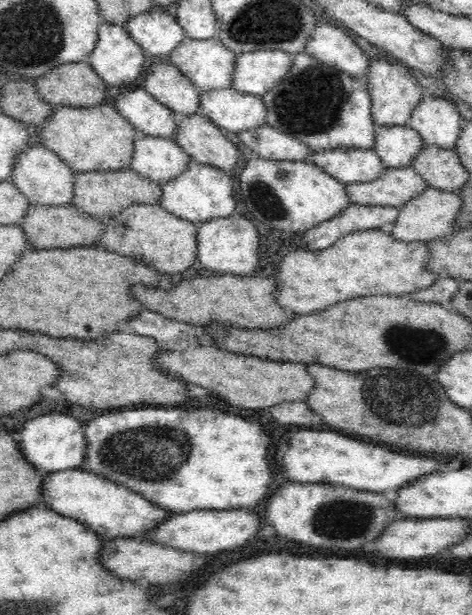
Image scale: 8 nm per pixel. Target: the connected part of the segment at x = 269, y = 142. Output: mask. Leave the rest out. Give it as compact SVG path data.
M267 123L256 129L241 131L238 135L240 141L250 147L256 157L262 159L306 162L312 153L307 145L294 139L294 136L280 133Z

